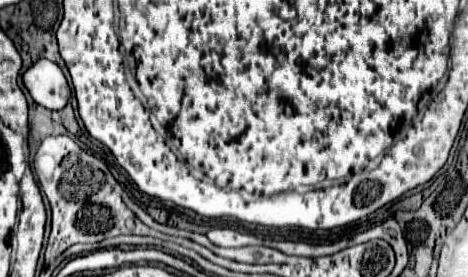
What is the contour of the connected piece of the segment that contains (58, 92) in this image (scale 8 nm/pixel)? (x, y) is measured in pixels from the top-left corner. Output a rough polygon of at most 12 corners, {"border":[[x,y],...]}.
{"border":[[39,59],[23,75],[33,101],[61,111],[71,97],[63,71]]}

